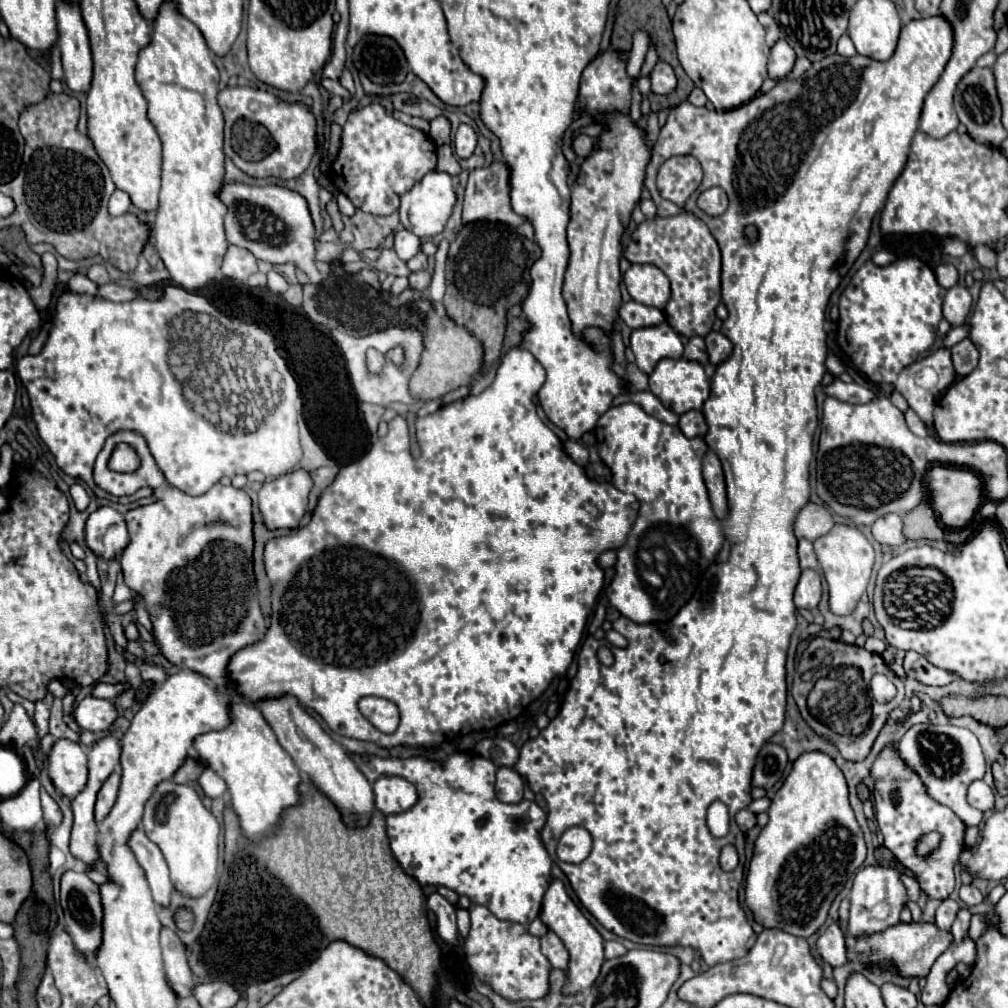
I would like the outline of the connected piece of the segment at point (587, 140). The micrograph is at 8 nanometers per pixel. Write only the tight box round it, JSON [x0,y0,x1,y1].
[572,134,597,158]

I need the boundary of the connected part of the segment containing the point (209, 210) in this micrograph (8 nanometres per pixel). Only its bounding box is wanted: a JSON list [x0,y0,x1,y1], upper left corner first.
[136,3,228,291]

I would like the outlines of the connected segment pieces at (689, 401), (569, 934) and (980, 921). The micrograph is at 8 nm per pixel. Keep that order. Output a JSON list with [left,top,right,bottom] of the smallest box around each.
[[650,359,710,415],[540,879,606,995],[970,915,988,941]]

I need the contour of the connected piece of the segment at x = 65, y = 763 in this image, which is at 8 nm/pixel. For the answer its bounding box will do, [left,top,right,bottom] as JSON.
[48,739,88,799]

